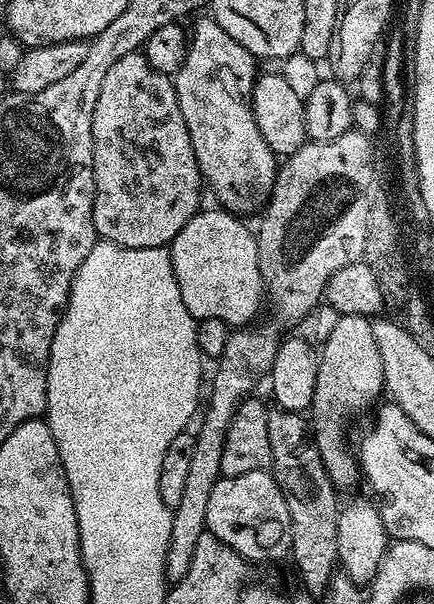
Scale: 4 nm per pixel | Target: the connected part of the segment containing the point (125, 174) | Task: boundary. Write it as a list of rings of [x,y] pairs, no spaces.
[[[139,51],[124,55],[124,59],[116,59],[112,67],[104,75],[104,83],[100,83],[100,95],[94,104],[92,115],[92,135],[94,136],[94,231],[101,240],[110,241],[113,245],[128,247],[129,249],[147,249],[156,247],[161,249],[169,246],[174,236],[199,212],[202,201],[202,189],[204,190],[204,178],[198,169],[196,155],[192,151],[192,139],[188,135],[188,127],[184,115],[180,115],[180,103],[176,99],[174,82],[169,76],[156,71],[148,63],[145,52]]]

